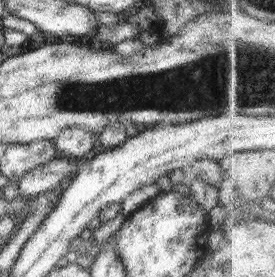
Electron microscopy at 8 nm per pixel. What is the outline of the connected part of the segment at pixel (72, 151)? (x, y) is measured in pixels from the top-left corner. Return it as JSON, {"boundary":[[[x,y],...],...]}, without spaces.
{"boundary":[[[68,127],[52,142],[58,155],[64,157],[85,159],[92,155],[97,135],[79,127]]]}

